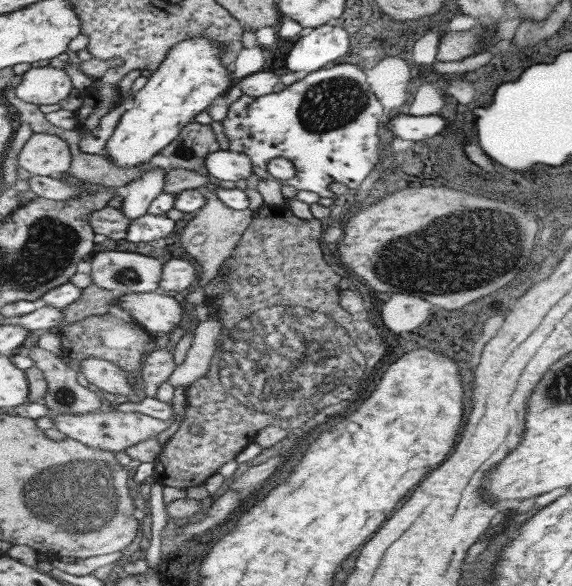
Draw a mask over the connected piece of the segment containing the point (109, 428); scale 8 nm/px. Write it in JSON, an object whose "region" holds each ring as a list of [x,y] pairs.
{"region":[[[140,412],[129,413],[84,413],[84,414],[56,414],[48,413],[52,418],[55,428],[68,437],[82,441],[84,444],[101,449],[120,452],[128,450],[139,442],[148,440],[164,430],[170,428],[173,417],[168,420],[158,420]]]}

